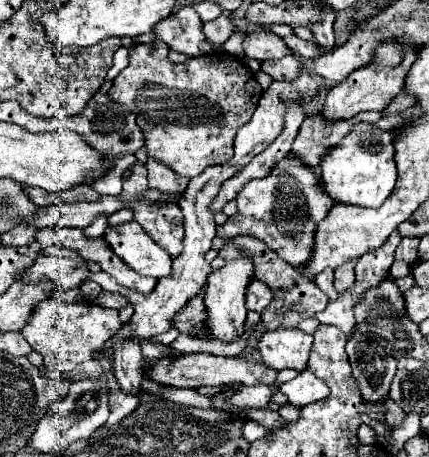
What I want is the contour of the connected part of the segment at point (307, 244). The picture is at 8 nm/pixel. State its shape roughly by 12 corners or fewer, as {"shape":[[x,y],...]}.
{"shape":[[290,151],[248,181],[212,249],[252,235],[304,269],[334,201]]}

